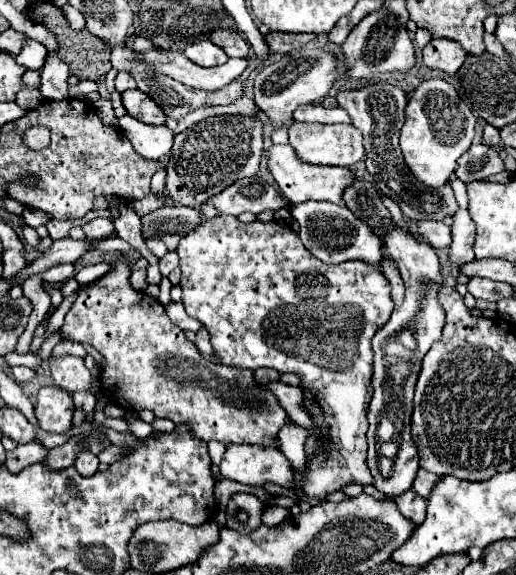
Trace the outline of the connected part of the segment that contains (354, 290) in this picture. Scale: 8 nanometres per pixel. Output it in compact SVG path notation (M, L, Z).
M217 216L213 220L205 220L203 226L191 230L191 234L187 234L179 246L177 246L177 256L179 256L179 268L181 268L181 288L183 288L183 306L187 310L187 314L195 320L199 320L207 332L211 334L211 344L213 344L213 356L219 358L221 364L225 366L237 366L237 368L249 368L249 370L257 370L257 368L273 368L277 372L293 372L297 376L301 376L301 388L303 390L311 390L321 408L325 410L325 420L329 422L329 442L331 446L323 448L321 454L313 456L307 462L307 474L301 476L295 472L297 476L297 486L305 490L307 496L311 498L325 498L329 492L341 490L345 484L349 482L357 482L363 486L373 486L373 476L369 472L367 466L367 406L373 394L371 388L371 374L373 374L373 350L371 350L371 340L375 336L375 332L379 330L379 326L383 326L387 322L387 318L391 316L393 310L393 302L391 302L391 294L389 294L389 282L385 280L385 276L379 272L379 266L369 266L365 262L343 262L337 266L329 266L319 262L317 258L313 258L305 246L299 240L299 234L295 234L291 230L289 224L281 224L281 222L251 222L251 224L243 224L233 216Z

